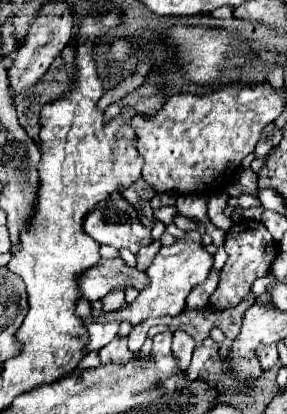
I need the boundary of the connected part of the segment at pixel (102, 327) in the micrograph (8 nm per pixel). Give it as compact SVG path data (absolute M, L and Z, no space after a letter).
M109 322L109 324L89 324L87 332L89 332L89 344L85 348L85 352L95 352L101 350L103 346L107 346L119 330L119 322Z

